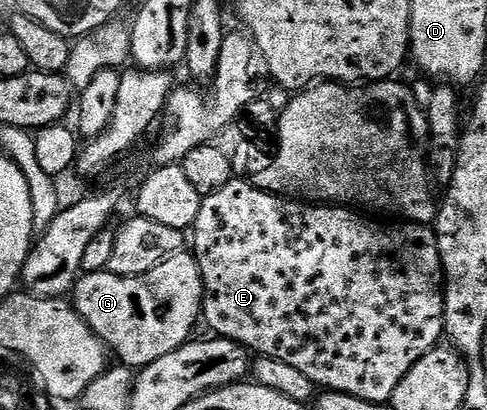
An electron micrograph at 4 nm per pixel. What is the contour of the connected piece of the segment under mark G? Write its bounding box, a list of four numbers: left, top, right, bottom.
[72,249,202,369]

